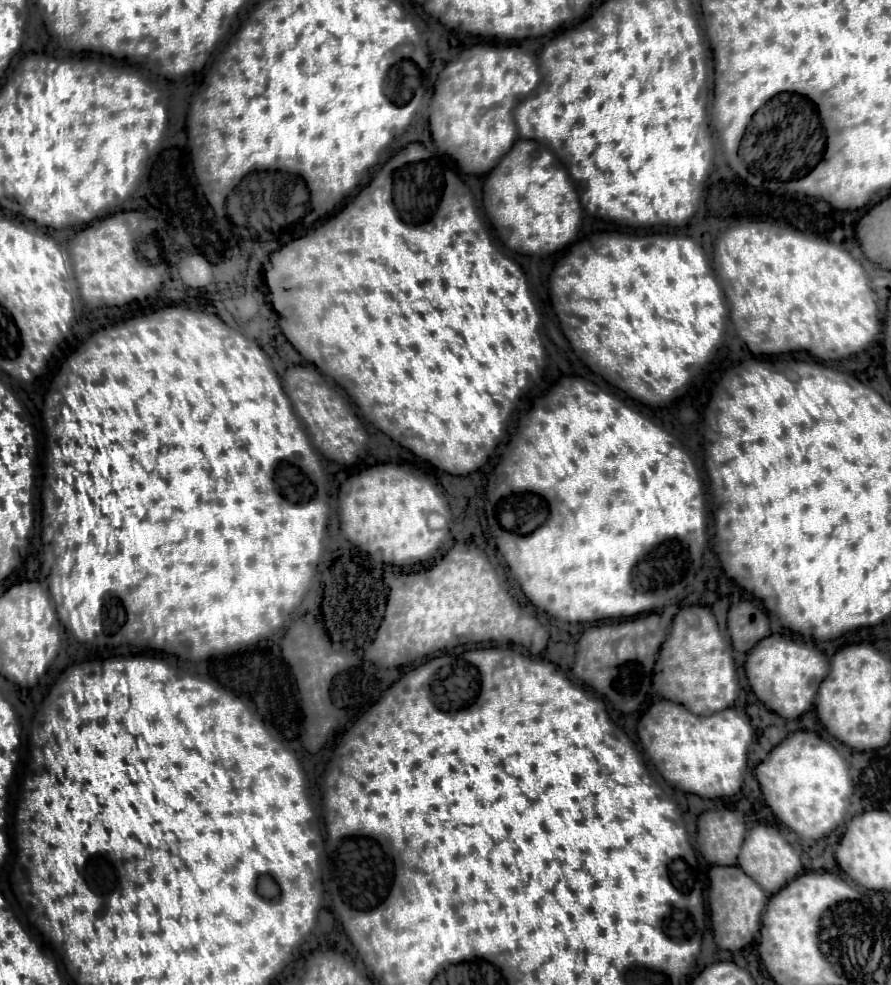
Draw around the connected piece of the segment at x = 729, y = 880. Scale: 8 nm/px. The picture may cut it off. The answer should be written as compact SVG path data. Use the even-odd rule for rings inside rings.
M712 867L710 869L710 921L714 941L720 949L740 951L752 943L754 935L760 931L760 917L768 901L768 893L762 891L740 867Z

